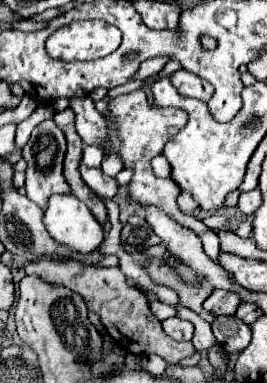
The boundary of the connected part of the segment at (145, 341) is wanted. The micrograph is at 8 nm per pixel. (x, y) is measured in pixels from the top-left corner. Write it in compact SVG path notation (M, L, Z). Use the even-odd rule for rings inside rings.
M45 256L45 258L39 258L37 262L27 264L25 272L39 276L43 282L49 282L55 286L65 286L65 288L77 292L85 300L87 308L101 316L101 322L103 322L107 334L131 354L157 354L165 362L179 362L179 360L187 358L189 354L193 354L191 342L185 342L185 344L177 342L163 332L163 326L153 316L145 294L141 290L137 290L135 286L127 284L119 266L99 268L99 266L85 266L85 264L73 262L73 260L59 260L59 258L49 260L49 256Z

